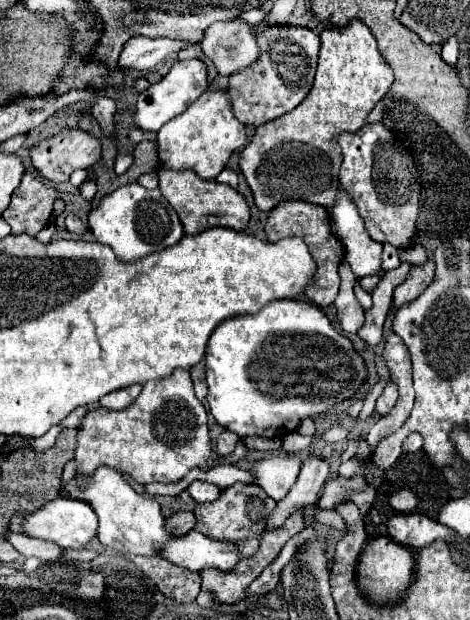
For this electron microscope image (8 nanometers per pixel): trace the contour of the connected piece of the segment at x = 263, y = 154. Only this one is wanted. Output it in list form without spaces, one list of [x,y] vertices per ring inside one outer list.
[[[352,19],[346,27],[332,27],[320,33],[322,49],[318,57],[316,79],[308,97],[290,113],[266,123],[256,129],[254,139],[246,145],[240,155],[240,169],[254,193],[254,201],[262,211],[270,211],[274,205],[290,199],[300,199],[316,205],[332,205],[334,203],[334,187],[338,187],[338,171],[342,165],[342,153],[338,147],[338,135],[342,131],[358,131],[366,123],[366,115],[374,109],[374,105],[388,93],[394,75],[380,51],[376,49],[376,39],[370,29]]]

